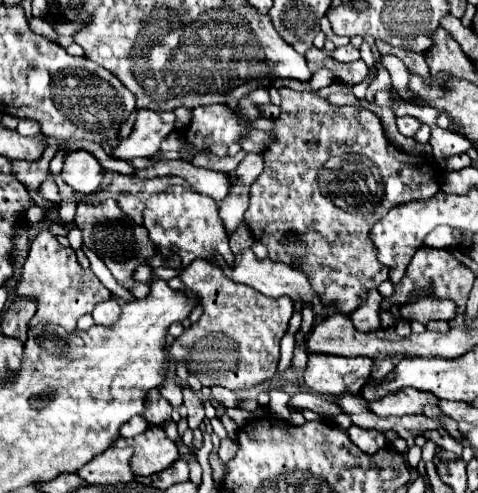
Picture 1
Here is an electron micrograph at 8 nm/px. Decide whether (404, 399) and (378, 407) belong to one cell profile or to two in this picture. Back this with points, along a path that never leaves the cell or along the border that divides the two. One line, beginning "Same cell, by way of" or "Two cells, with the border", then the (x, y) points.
Same cell, by way of (392, 408)

